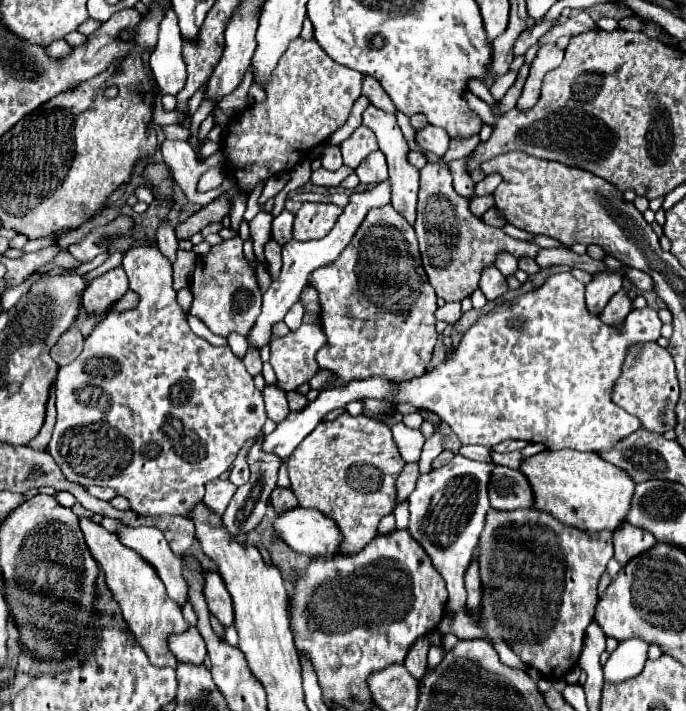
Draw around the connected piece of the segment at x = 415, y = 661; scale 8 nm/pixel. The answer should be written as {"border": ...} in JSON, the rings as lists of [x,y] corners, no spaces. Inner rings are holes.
{"border":[[[422,636],[422,638],[418,638],[418,640],[414,642],[414,646],[408,650],[408,654],[406,654],[406,658],[404,658],[406,670],[408,670],[416,680],[420,680],[422,674],[426,672],[426,654],[428,654],[428,646],[430,646],[428,638]]]}

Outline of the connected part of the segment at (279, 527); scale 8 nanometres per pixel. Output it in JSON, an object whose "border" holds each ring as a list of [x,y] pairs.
{"border":[[[302,506],[284,510],[276,516],[274,530],[294,552],[310,558],[330,558],[338,552],[338,526],[318,510]]]}

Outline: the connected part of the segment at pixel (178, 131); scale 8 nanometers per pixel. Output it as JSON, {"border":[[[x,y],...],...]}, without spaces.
{"border":[[[170,124],[170,126],[162,126],[162,132],[166,138],[170,140],[186,140],[190,136],[190,130],[180,126],[180,124]]]}

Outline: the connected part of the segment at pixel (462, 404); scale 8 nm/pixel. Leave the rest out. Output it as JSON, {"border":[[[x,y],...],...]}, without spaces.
{"border":[[[562,272],[550,276],[540,288],[520,296],[520,300],[500,302],[490,312],[482,314],[460,338],[454,352],[440,362],[434,370],[402,382],[392,382],[382,376],[370,376],[364,380],[352,380],[346,386],[322,390],[316,400],[308,402],[302,410],[290,412],[272,434],[264,436],[264,450],[288,458],[296,446],[320,424],[324,416],[336,408],[342,408],[354,400],[390,400],[408,402],[416,408],[436,412],[460,438],[462,444],[496,446],[504,440],[524,440],[544,444],[548,450],[572,448],[580,452],[608,452],[620,440],[628,438],[640,428],[638,418],[622,410],[612,402],[612,390],[622,374],[626,354],[632,346],[656,342],[660,338],[662,320],[652,308],[634,310],[628,314],[620,328],[604,324],[600,314],[592,314],[584,300],[586,286],[572,274]]]}

